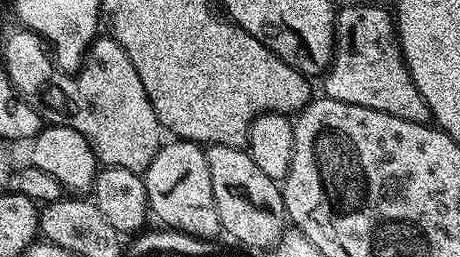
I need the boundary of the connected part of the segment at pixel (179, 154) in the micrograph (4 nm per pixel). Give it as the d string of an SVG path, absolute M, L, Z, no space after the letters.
M173 138L168 142L161 145L154 161L150 161L150 165L142 172L149 212L157 219L157 224L172 231L181 231L194 238L215 240L222 228L205 148L191 139Z

